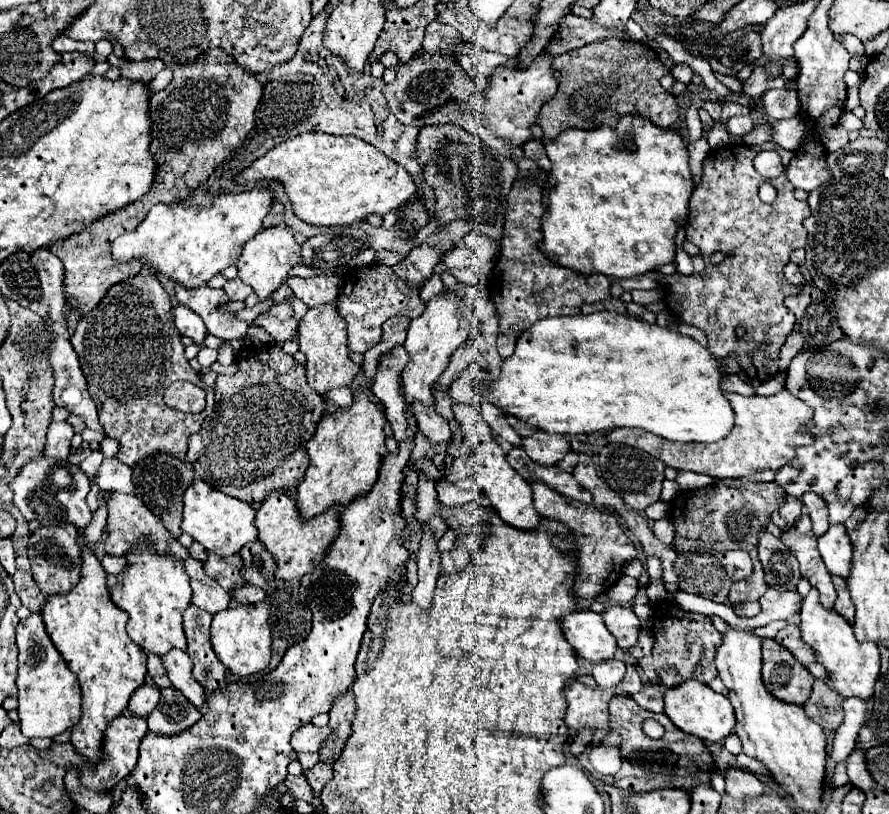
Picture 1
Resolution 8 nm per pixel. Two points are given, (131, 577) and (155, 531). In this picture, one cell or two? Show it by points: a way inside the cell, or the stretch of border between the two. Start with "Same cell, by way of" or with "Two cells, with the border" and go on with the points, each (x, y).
Two cells, with the border (149, 544), (150, 546), (152, 546), (155, 553), (159, 553), (160, 556), (176, 556), (176, 558), (179, 558), (181, 561), (184, 561)

